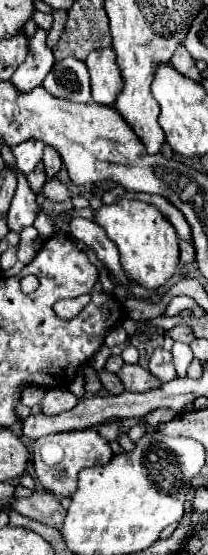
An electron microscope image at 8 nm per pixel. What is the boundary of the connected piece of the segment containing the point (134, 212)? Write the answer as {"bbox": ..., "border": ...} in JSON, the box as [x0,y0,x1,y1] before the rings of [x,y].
{"bbox":[94,198,178,290],"border":[[[122,198],[112,206],[102,206],[94,214],[94,220],[118,246],[124,274],[132,282],[140,284],[146,290],[158,290],[174,276],[178,266],[178,236],[170,222],[166,222],[166,218],[162,218],[162,214],[154,206],[140,200]]]}

